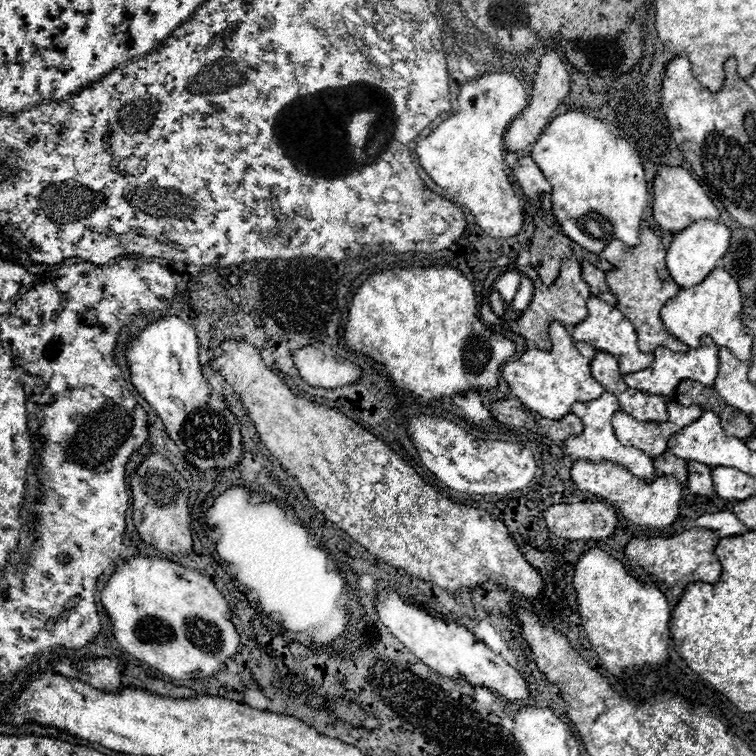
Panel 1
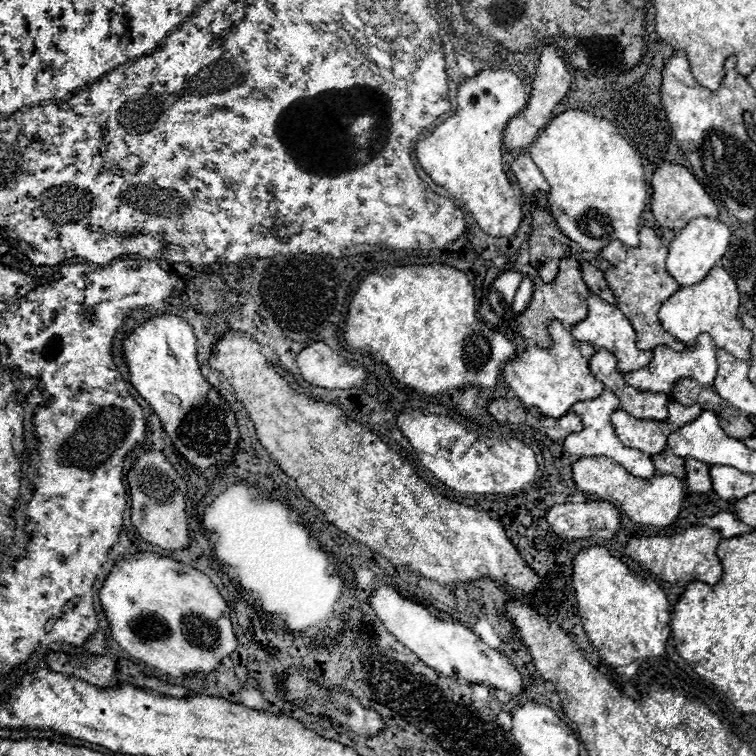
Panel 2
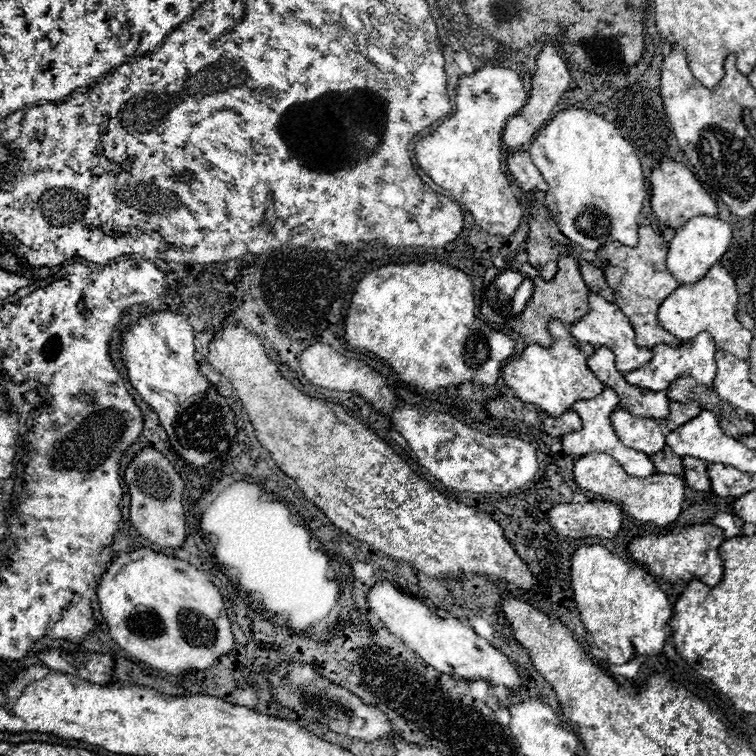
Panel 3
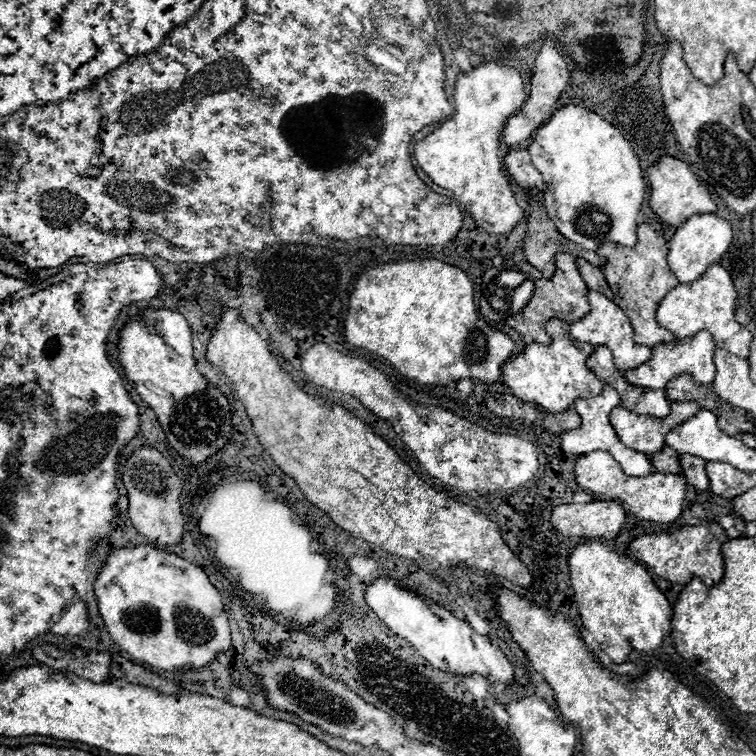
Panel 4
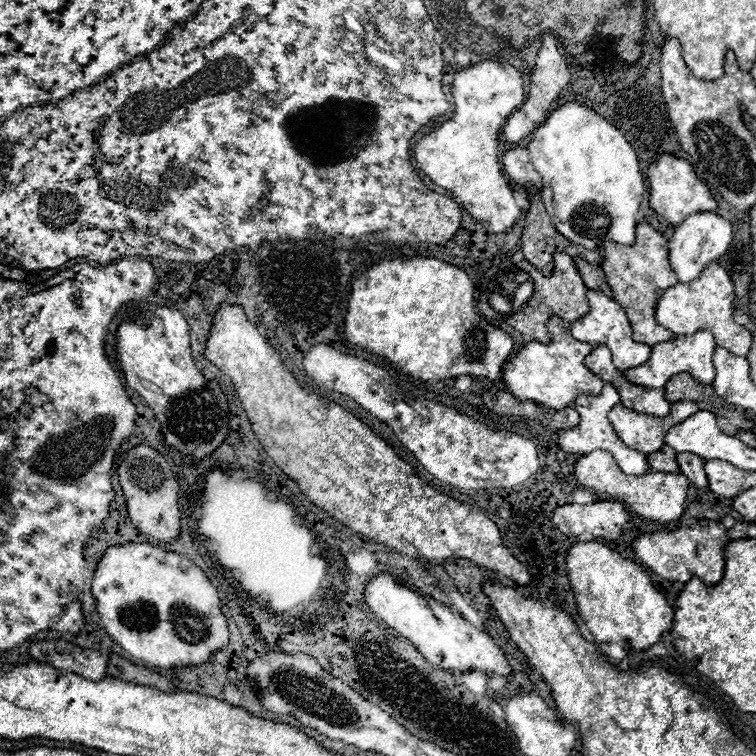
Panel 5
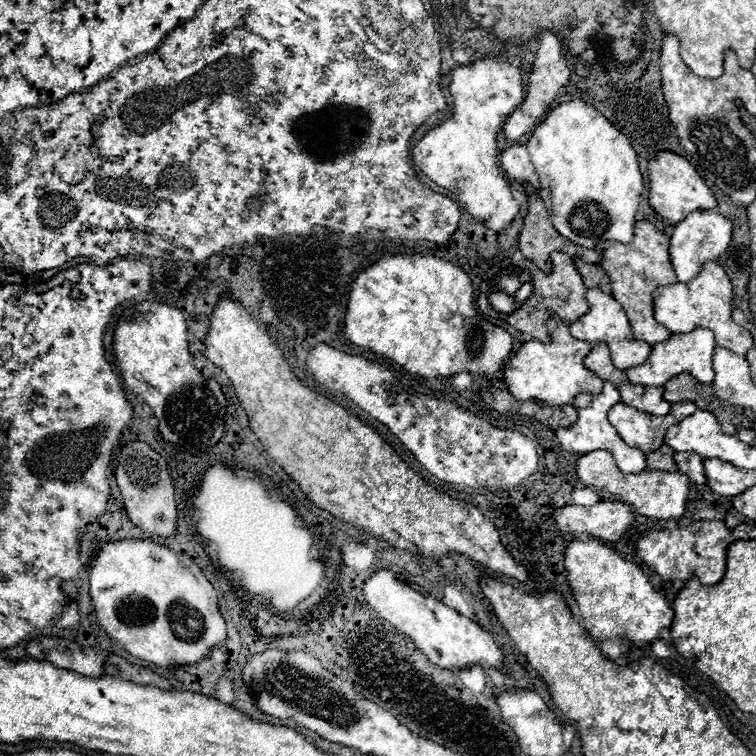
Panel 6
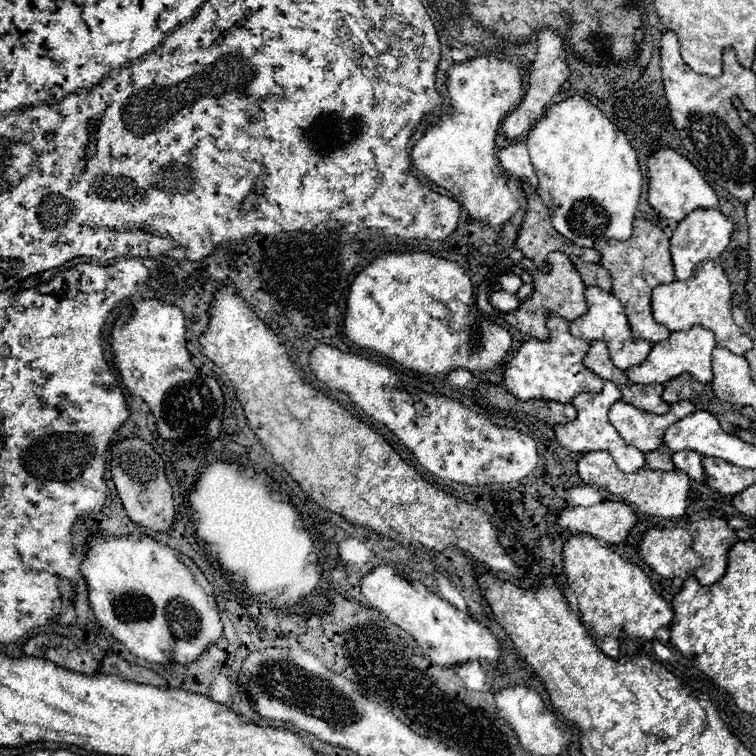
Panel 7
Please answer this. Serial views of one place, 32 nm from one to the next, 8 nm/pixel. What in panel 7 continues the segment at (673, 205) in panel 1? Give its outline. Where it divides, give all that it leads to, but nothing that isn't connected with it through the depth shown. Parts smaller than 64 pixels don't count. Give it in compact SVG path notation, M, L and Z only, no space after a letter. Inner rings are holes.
M662 146L648 158L648 202L660 216L680 222L696 208L716 208L718 196L686 156Z

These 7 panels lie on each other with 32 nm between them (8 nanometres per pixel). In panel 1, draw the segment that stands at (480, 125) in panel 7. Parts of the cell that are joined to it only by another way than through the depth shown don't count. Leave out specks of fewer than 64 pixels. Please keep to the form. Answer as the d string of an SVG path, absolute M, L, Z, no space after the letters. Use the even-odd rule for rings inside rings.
M484 72L460 88L458 112L416 144L418 162L426 174L448 192L452 202L466 206L492 238L516 236L524 220L522 202L504 172L504 132L526 104L526 90L514 74Z

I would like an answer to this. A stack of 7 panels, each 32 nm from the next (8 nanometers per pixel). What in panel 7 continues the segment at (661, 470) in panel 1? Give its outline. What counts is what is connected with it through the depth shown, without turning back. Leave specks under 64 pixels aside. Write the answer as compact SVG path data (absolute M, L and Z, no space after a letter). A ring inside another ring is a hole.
M660 446L658 450L646 452L646 468L656 468L656 470L674 470L672 464L672 450L666 446Z

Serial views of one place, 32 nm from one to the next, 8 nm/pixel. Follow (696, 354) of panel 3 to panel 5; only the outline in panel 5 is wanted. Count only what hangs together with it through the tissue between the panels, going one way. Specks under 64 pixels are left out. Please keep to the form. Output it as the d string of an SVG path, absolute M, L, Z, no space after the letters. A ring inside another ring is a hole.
M698 330L690 336L674 336L672 340L664 342L664 344L652 346L652 356L650 356L648 364L644 364L640 368L630 368L624 374L626 374L628 382L646 386L646 388L664 388L666 382L680 372L692 374L702 384L712 384L712 380L714 380L714 364L712 364L714 350L716 350L716 342L714 342L714 336L710 330Z

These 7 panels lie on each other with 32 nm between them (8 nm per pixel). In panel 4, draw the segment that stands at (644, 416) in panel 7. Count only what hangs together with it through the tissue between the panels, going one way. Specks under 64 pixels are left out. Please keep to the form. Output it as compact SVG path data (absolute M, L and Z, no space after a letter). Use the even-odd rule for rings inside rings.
M670 402L670 414L666 418L652 418L638 416L628 408L616 406L608 418L626 446L644 454L654 454L664 448L664 436L698 410L700 406L696 402Z

